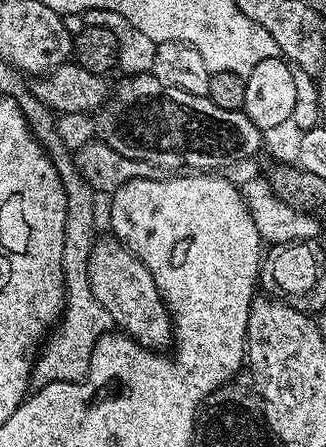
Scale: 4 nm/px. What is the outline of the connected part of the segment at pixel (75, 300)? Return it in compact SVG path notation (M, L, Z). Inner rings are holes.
M77 171L63 172L62 182L66 184L66 222L64 223L64 259L62 260L62 270L66 273L66 308L62 310L61 321L46 338L34 362L34 369L30 372L31 390L43 389L52 383L85 381L96 343L112 329L108 311L104 311L96 295L92 295L88 272L90 252L96 240L96 232L94 233L96 193Z

